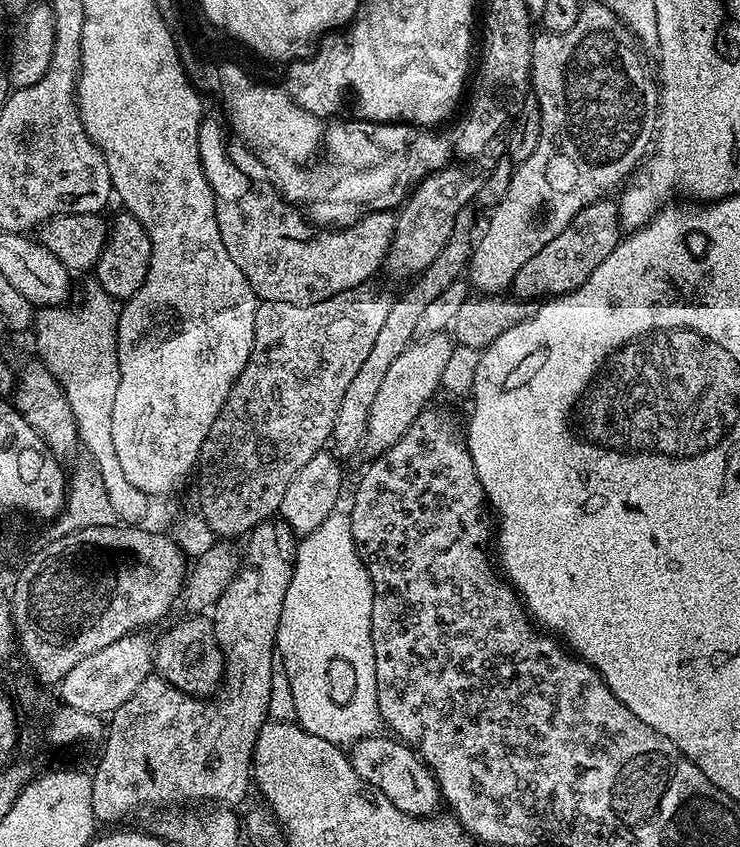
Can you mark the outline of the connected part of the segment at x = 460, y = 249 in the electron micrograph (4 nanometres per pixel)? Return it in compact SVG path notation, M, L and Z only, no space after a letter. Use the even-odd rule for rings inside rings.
M465 210L462 214L458 214L458 218L454 222L454 230L450 234L450 242L446 242L446 246L442 246L442 254L438 254L438 258L434 258L434 262L430 262L430 266L426 266L426 270L415 277L414 282L409 283L412 285L401 296L397 295L393 299L390 306L390 314L385 319L376 341L374 341L374 347L370 349L366 362L362 362L362 367L358 369L358 374L354 374L353 380L350 381L350 387L347 388L345 396L342 397L342 406L338 406L338 418L334 418L334 430L330 441L337 457L352 456L356 451L361 451L364 448L364 435L370 422L370 405L373 404L374 397L378 395L378 390L382 387L384 376L390 371L390 365L398 359L398 354L402 354L402 350L406 350L409 344L417 339L418 321L426 305L432 299L438 298L438 294L442 294L442 290L446 290L446 286L450 286L450 282L461 279L465 275L473 247L474 232L472 236L471 211Z

